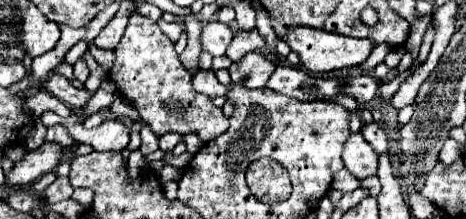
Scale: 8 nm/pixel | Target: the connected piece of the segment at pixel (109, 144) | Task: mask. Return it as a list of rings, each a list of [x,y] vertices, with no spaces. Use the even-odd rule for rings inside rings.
[[[73,113],[67,119],[55,123],[65,125],[75,141],[89,143],[95,151],[123,151],[129,145],[129,129],[117,119],[109,119],[93,129],[83,129],[77,123],[77,115]]]

